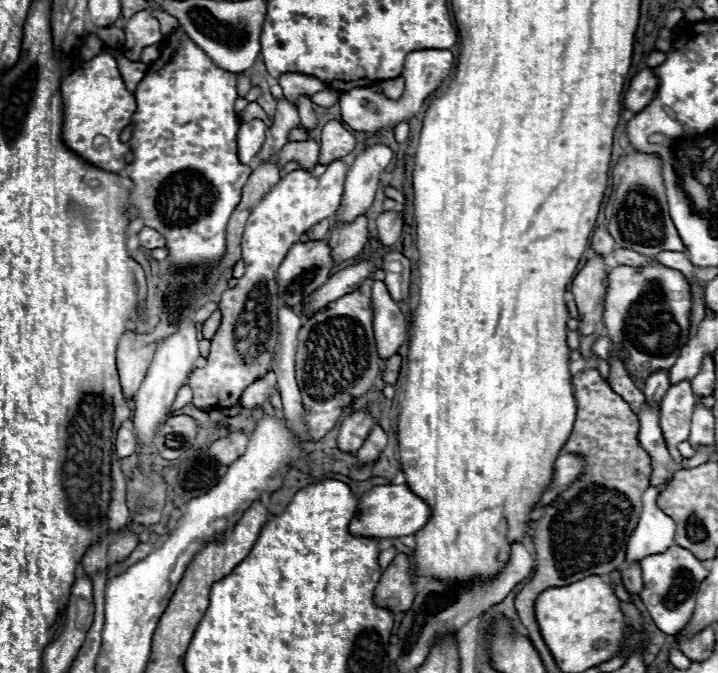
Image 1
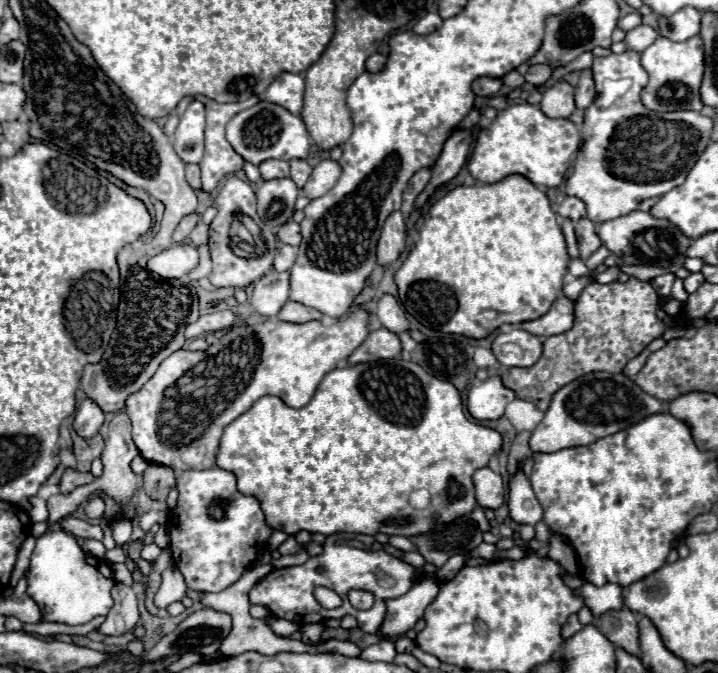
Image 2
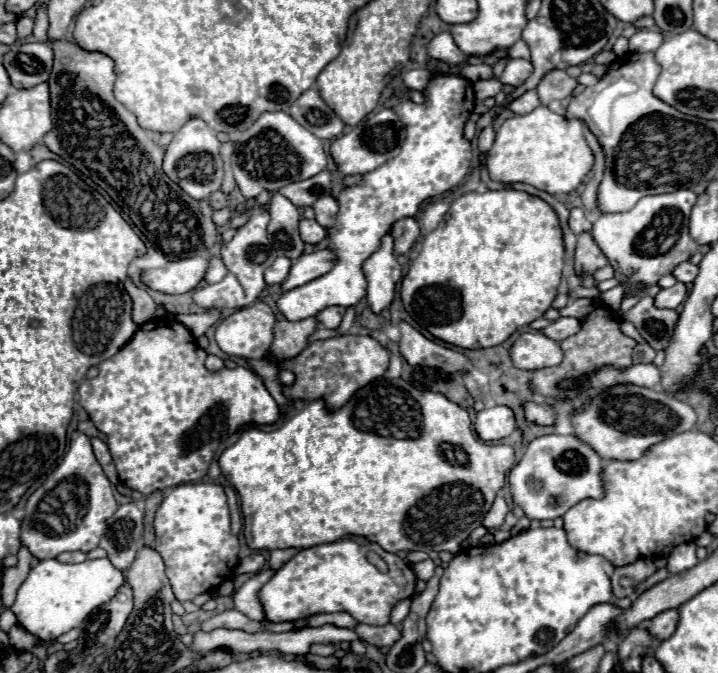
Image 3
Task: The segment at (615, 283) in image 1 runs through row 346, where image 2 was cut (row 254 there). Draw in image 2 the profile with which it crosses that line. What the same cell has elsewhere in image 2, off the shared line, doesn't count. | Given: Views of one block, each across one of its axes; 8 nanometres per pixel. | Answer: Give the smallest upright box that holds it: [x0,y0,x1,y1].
[596,210,690,268]

